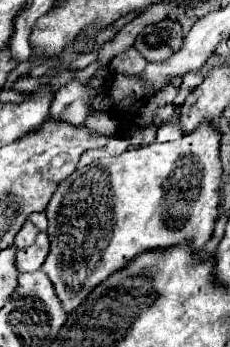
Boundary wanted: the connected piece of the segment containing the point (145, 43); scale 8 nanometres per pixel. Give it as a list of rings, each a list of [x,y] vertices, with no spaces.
[[[163,19],[159,23],[147,25],[137,37],[133,47],[147,59],[147,61],[161,61],[173,55],[181,45],[183,31],[181,25],[173,19]]]

